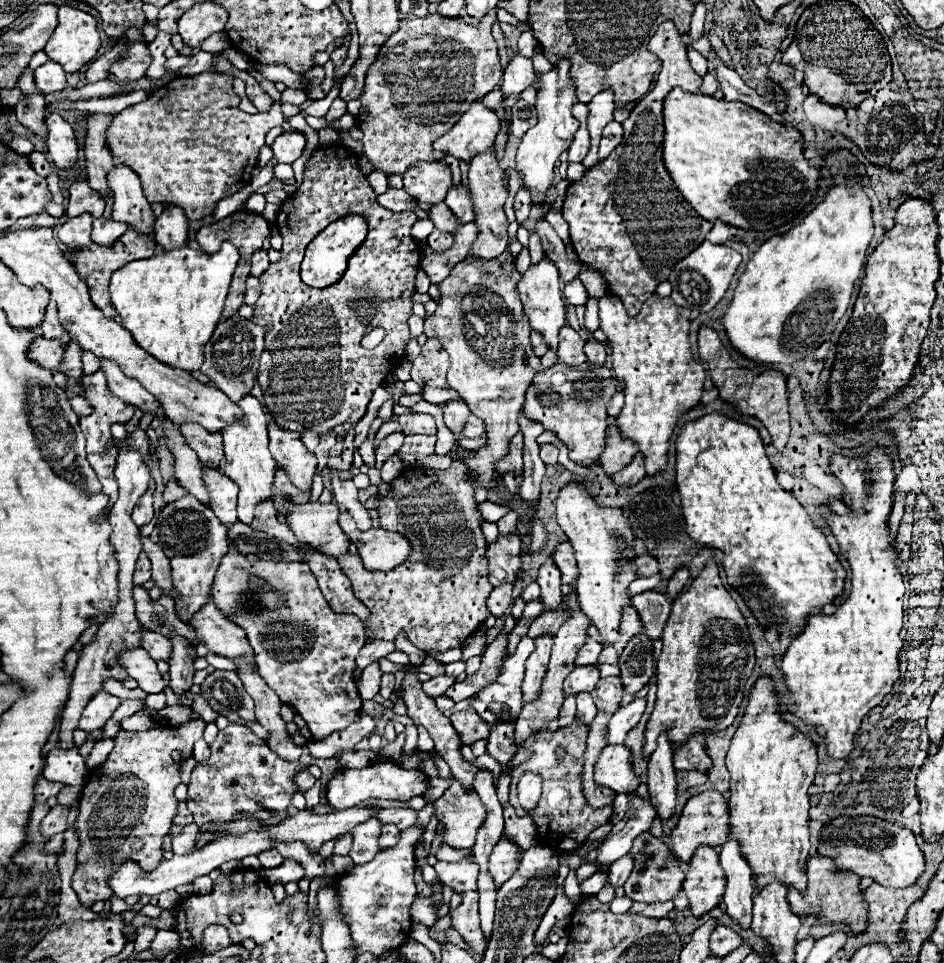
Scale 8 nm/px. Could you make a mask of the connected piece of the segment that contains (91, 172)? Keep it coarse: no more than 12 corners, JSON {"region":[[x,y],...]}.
{"region":[[88,116],[84,164],[88,184],[108,192],[106,172],[112,156],[104,130],[110,116]]}

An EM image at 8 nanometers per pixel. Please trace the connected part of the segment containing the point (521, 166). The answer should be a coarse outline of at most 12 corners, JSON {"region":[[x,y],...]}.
{"region":[[570,60],[536,74],[538,124],[516,170],[544,202],[558,156],[572,144],[576,88]]}

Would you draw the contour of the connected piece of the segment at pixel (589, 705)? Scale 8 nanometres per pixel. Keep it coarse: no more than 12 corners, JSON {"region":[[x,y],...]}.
{"region":[[578,692],[578,720],[590,724],[596,706],[590,692]]}

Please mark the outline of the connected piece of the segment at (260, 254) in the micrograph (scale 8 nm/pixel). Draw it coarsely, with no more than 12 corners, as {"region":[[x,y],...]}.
{"region":[[266,250],[252,254],[252,276],[260,276],[268,268]]}

